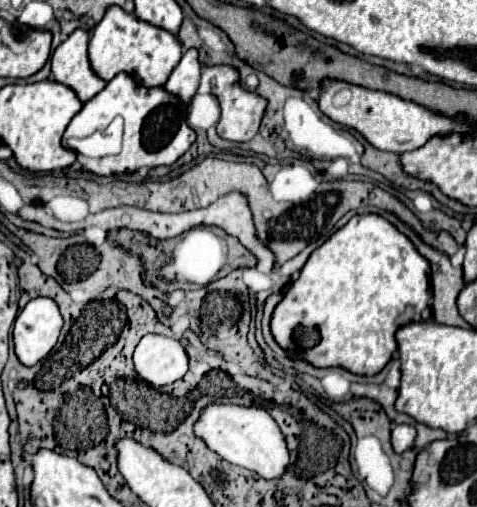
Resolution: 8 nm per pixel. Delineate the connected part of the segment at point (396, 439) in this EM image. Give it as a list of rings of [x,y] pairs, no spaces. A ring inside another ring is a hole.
[[[396,424],[392,428],[392,448],[396,454],[402,454],[404,450],[412,448],[416,438],[416,428],[408,424]]]

